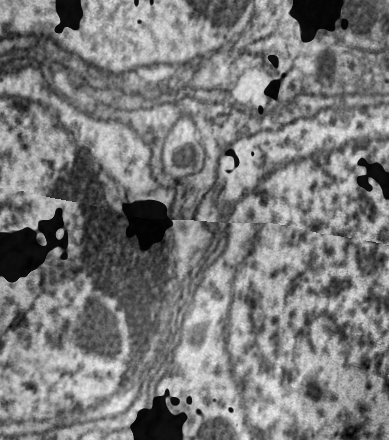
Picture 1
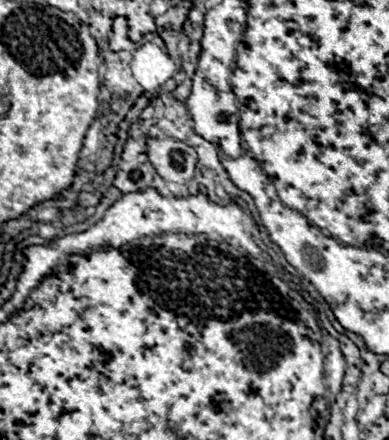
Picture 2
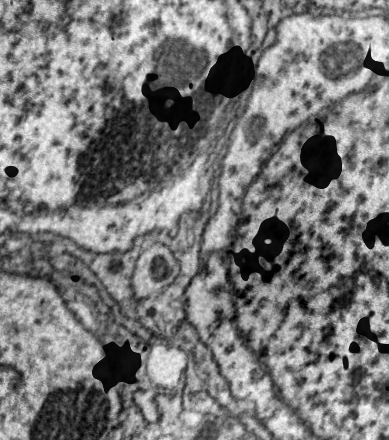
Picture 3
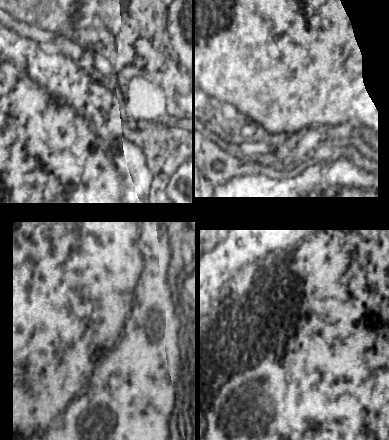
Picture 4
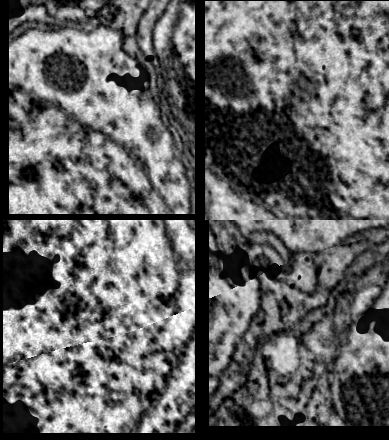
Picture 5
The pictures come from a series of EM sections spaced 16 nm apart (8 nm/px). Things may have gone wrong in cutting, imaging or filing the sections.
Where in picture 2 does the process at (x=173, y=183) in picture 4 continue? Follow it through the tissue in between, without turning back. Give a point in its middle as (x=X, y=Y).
(x=172, y=160)

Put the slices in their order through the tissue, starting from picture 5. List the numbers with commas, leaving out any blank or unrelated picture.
5, 1, 3, 2, 4

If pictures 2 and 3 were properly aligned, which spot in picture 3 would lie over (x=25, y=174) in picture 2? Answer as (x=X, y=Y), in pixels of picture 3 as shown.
(x=10, y=304)

